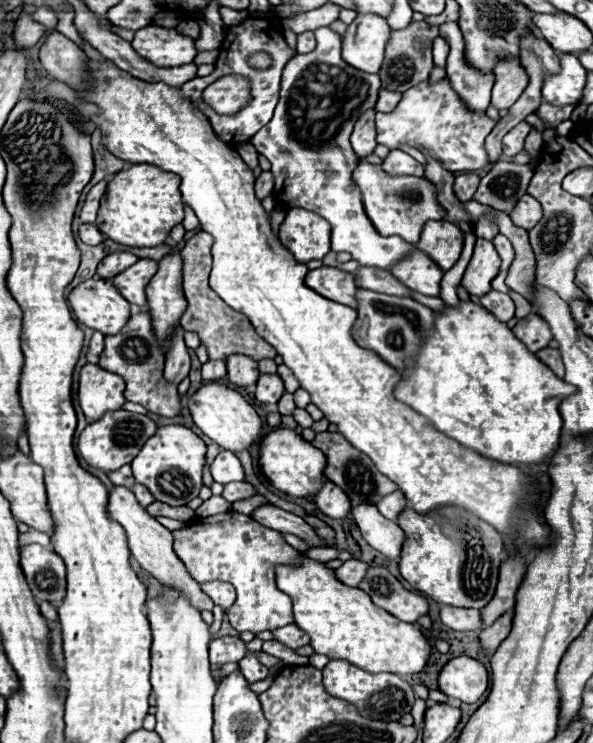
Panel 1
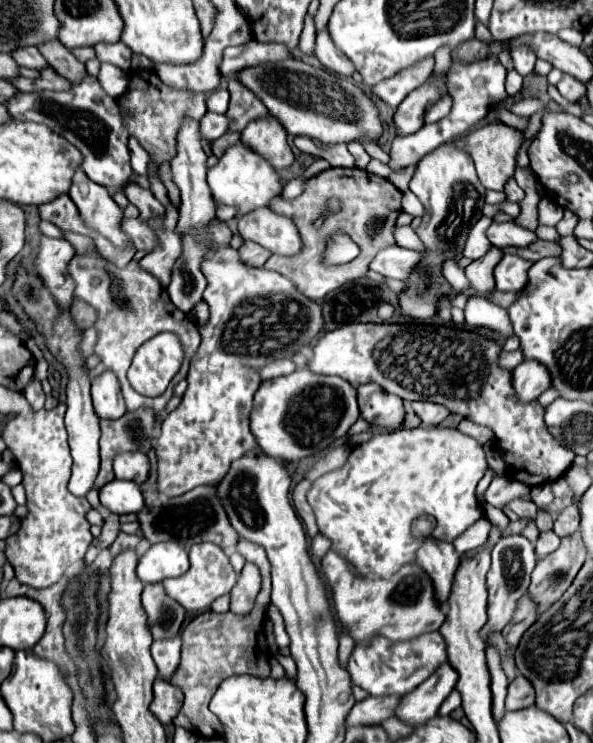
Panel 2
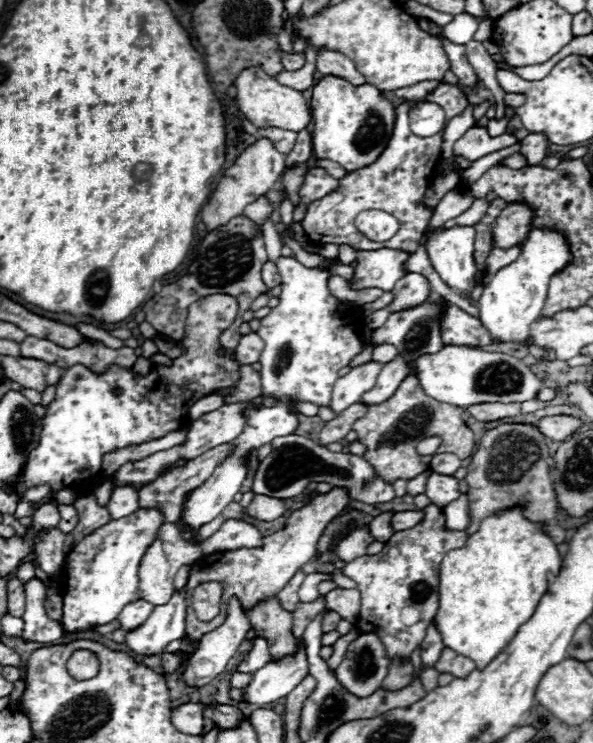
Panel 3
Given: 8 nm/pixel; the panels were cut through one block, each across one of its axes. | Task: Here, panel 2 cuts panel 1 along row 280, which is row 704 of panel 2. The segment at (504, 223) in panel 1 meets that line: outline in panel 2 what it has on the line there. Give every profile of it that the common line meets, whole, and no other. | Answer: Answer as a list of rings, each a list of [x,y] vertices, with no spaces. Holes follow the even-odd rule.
[[[516,676],[510,686],[508,686],[508,696],[506,696],[506,710],[522,710],[532,706],[536,700],[534,688],[528,678]]]

